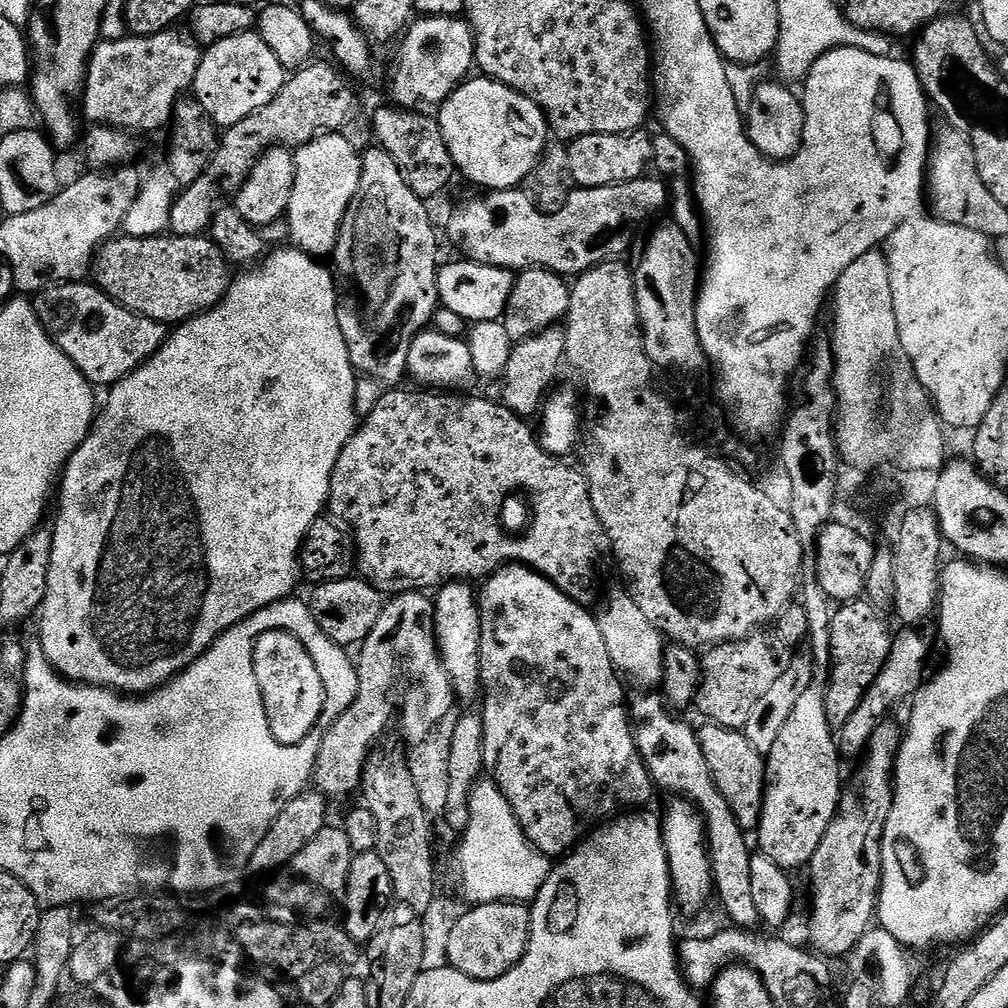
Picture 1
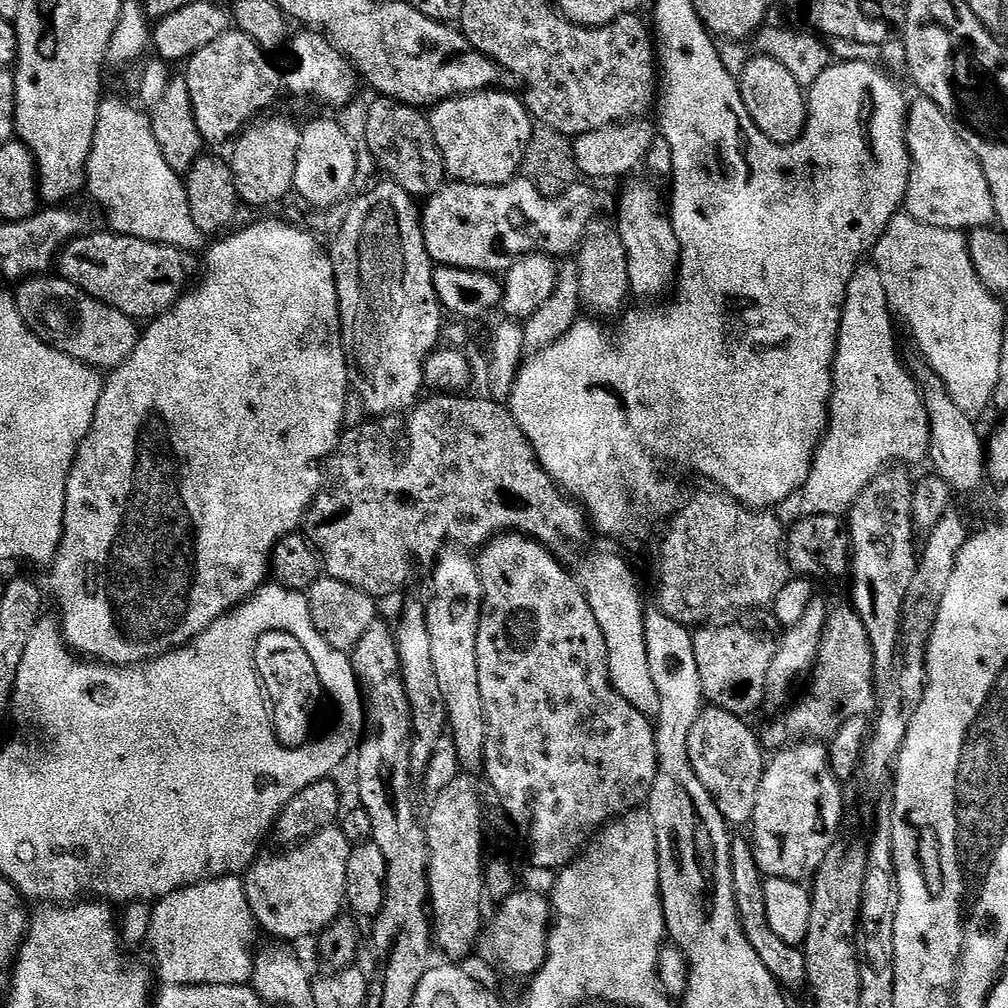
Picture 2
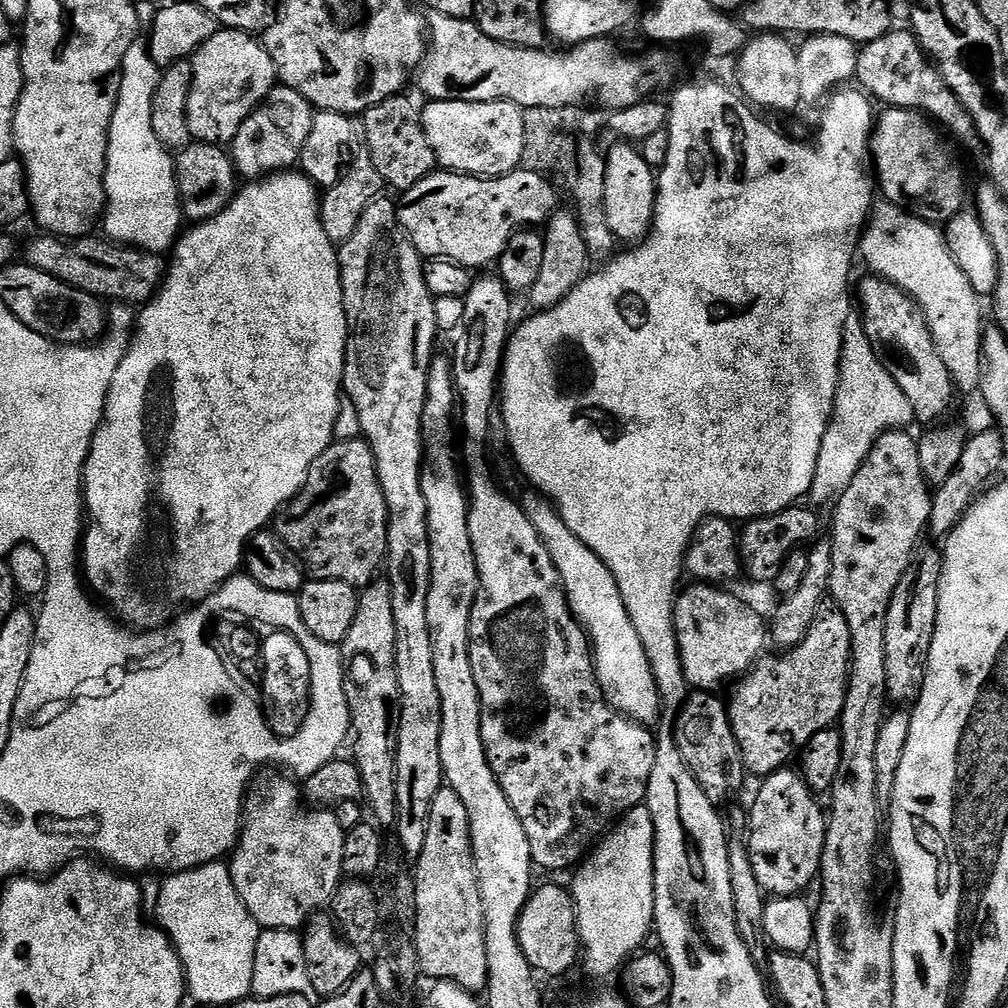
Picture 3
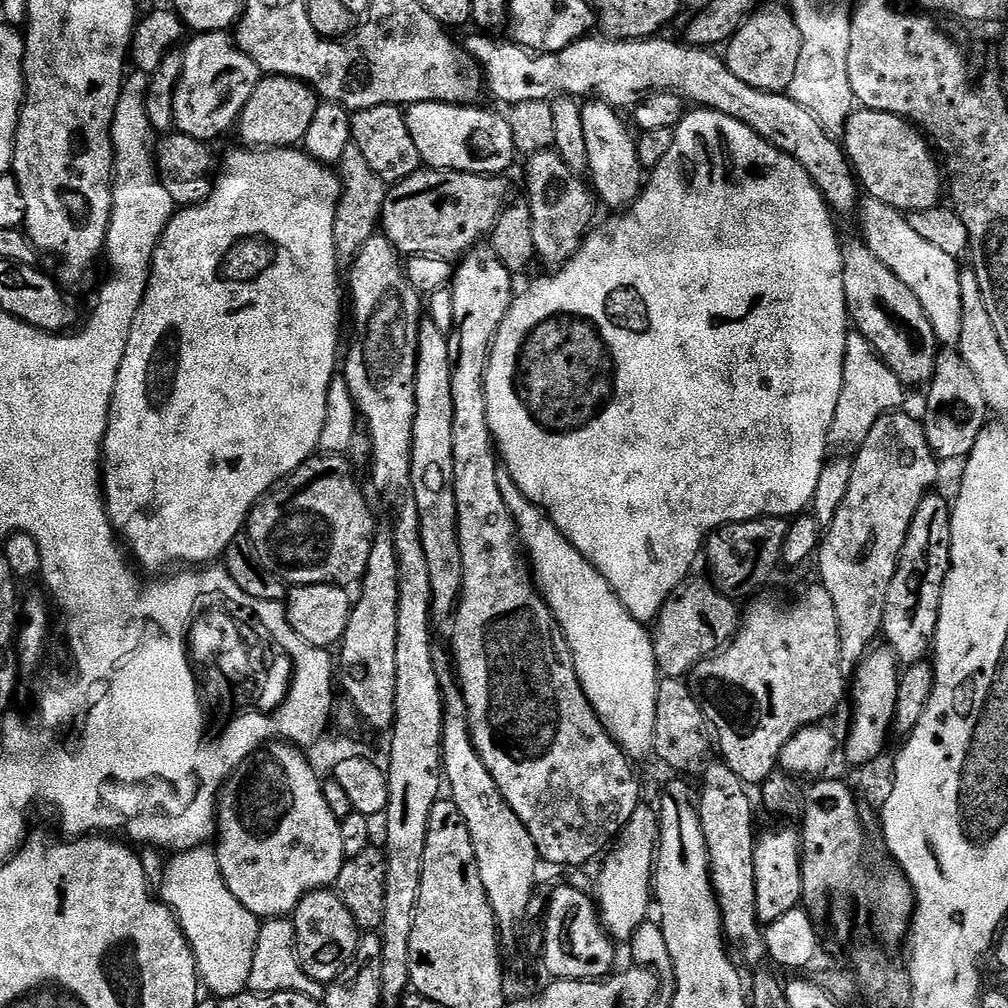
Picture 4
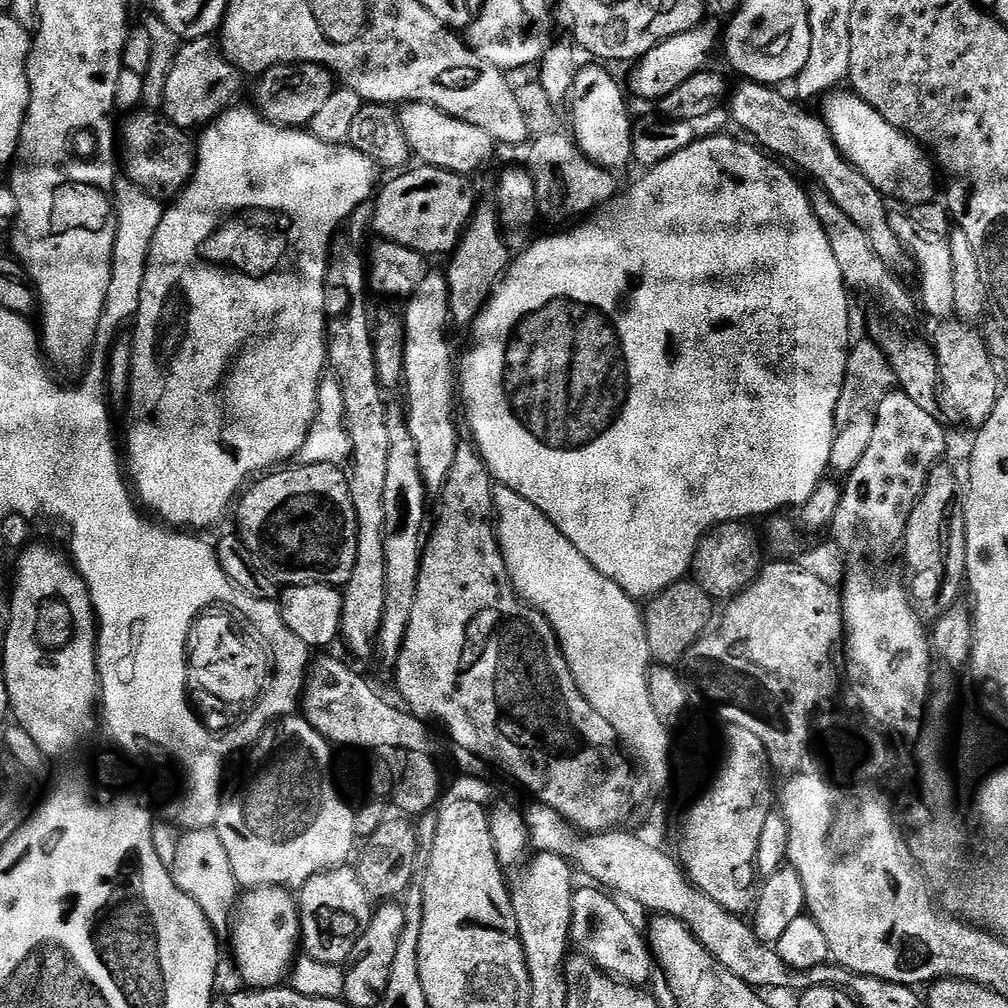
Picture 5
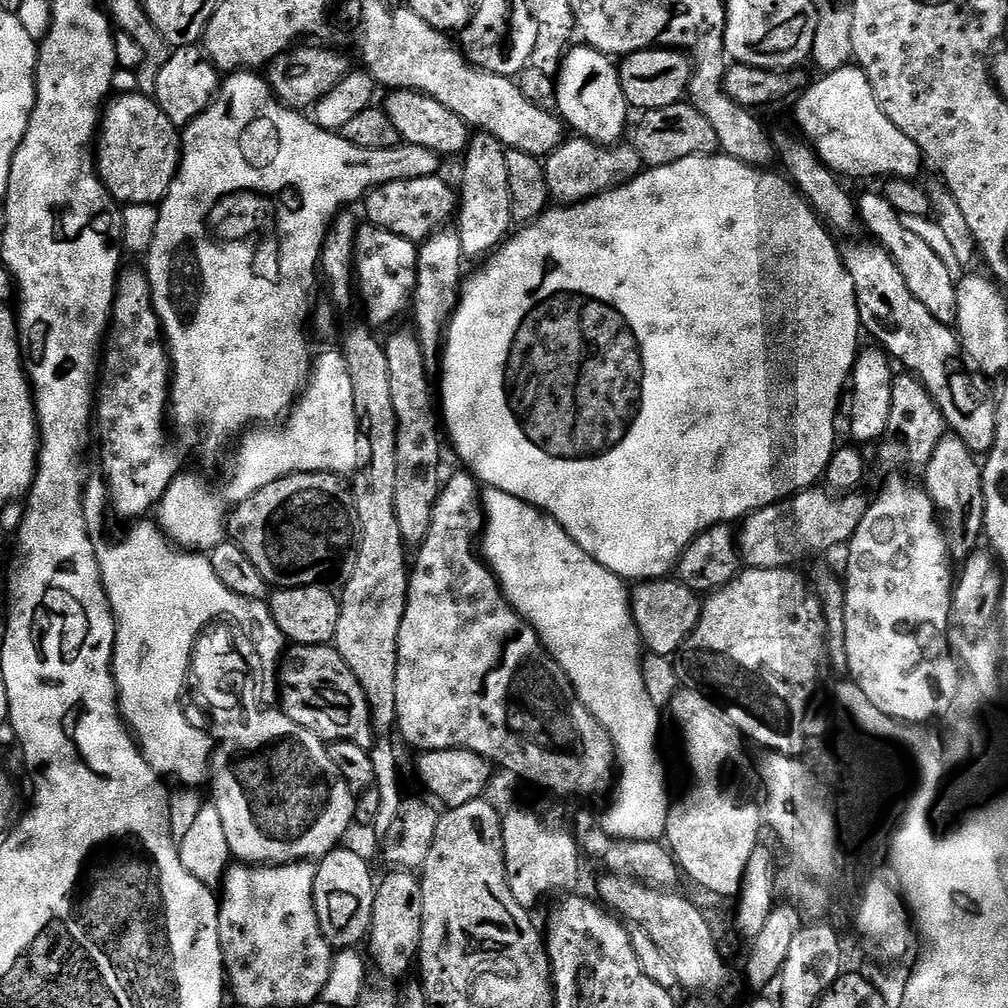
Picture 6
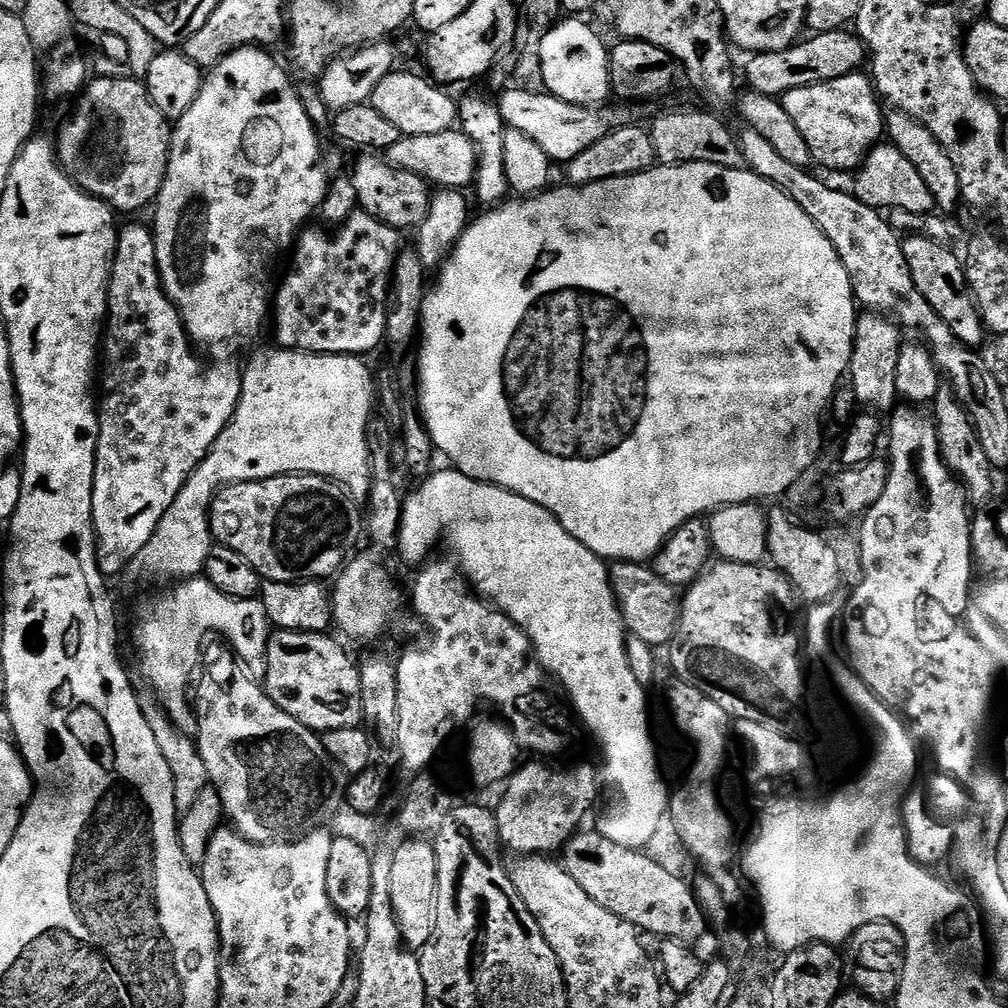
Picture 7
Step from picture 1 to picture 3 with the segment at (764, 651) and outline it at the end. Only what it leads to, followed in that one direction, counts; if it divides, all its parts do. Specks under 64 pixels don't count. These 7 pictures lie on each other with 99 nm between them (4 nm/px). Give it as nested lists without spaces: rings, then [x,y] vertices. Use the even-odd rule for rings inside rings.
[[[699,582],[685,587],[676,597],[674,626],[682,670],[689,685],[696,690],[716,690],[731,676],[740,678],[761,659],[760,651],[770,632],[763,620],[750,605],[736,596],[724,592],[723,587]]]

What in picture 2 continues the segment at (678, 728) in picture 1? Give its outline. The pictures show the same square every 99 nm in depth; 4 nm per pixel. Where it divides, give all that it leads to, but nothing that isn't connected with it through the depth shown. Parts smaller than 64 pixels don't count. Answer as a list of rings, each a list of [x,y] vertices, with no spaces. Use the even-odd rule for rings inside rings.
[[[733,839],[732,881],[734,882],[734,902],[738,906],[738,918],[742,930],[746,934],[750,946],[754,946],[758,958],[762,958],[762,966],[766,966],[766,970],[770,970],[770,974],[780,984],[781,988],[791,990],[791,988],[805,987],[808,984],[808,974],[803,951],[795,944],[782,942],[782,938],[778,938],[778,934],[774,934],[767,918],[765,879],[766,877],[761,872],[752,853],[751,843],[747,839]]]

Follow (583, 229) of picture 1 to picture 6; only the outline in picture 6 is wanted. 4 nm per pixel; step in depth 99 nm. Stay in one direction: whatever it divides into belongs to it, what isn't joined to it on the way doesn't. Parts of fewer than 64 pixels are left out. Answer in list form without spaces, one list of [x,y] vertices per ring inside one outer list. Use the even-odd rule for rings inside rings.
[[[437,174],[430,178],[410,178],[372,189],[366,197],[367,219],[382,230],[390,230],[407,240],[427,240],[433,232],[445,227],[458,212],[457,189],[451,188],[442,177]]]

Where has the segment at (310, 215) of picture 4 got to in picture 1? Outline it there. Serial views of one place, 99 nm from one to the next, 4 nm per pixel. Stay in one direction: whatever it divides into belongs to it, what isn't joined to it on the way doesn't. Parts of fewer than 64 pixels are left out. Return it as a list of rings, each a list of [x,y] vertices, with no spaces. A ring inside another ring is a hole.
[[[295,246],[280,248],[277,252],[269,251],[263,257],[262,262],[257,263],[255,267],[245,276],[240,276],[231,281],[228,286],[228,295],[216,305],[215,308],[209,308],[207,312],[194,316],[190,320],[185,320],[169,335],[168,341],[158,349],[145,364],[136,368],[126,378],[122,378],[117,384],[111,385],[108,401],[103,401],[102,411],[97,415],[92,430],[87,438],[80,444],[80,448],[68,459],[64,465],[62,481],[58,486],[58,496],[60,492],[60,513],[56,516],[56,524],[52,528],[52,553],[50,554],[50,574],[48,575],[48,585],[46,586],[46,598],[44,607],[38,613],[40,620],[40,637],[38,643],[44,649],[48,661],[56,667],[56,671],[61,676],[73,682],[81,684],[94,684],[97,688],[110,688],[121,694],[147,694],[155,692],[158,688],[163,688],[168,681],[175,679],[180,673],[187,671],[189,667],[200,656],[203,656],[212,644],[224,632],[231,631],[244,620],[248,620],[256,612],[261,612],[263,608],[269,608],[271,604],[276,604],[279,600],[289,599],[292,592],[299,584],[302,584],[302,569],[300,566],[300,549],[304,547],[304,539],[314,526],[316,520],[325,515],[326,509],[330,504],[332,495],[332,475],[342,454],[342,450],[358,427],[358,417],[355,410],[356,384],[358,373],[350,362],[350,350],[346,350],[346,338],[342,338],[342,326],[338,326],[338,280],[331,271],[328,272],[323,268],[319,259],[313,258],[306,252],[300,251]]]

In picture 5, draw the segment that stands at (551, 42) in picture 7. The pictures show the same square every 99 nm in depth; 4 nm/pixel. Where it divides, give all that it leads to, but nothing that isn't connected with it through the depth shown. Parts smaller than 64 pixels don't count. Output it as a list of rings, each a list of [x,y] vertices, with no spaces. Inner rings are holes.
[[[592,62],[589,68],[581,67],[574,78],[570,109],[572,108],[571,135],[576,144],[584,151],[586,158],[609,172],[619,173],[619,168],[633,163],[632,125],[634,116],[628,113],[628,104],[624,101],[625,89],[607,72],[607,67]]]

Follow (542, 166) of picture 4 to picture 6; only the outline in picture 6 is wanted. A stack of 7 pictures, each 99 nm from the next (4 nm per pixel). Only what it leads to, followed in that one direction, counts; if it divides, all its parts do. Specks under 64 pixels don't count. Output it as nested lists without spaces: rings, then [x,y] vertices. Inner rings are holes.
[[[568,138],[559,144],[543,161],[549,197],[557,205],[580,204],[598,194],[608,192],[642,171],[642,161],[631,143],[621,142],[615,146],[596,144],[583,138]]]

